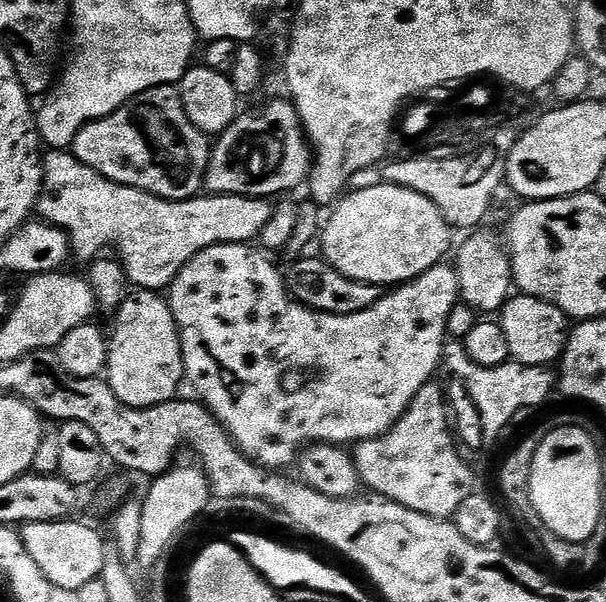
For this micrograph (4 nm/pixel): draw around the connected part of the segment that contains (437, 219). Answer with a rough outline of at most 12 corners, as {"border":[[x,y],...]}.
{"border":[[388,184],[346,193],[319,238],[343,276],[396,288],[454,245],[439,208]]}

